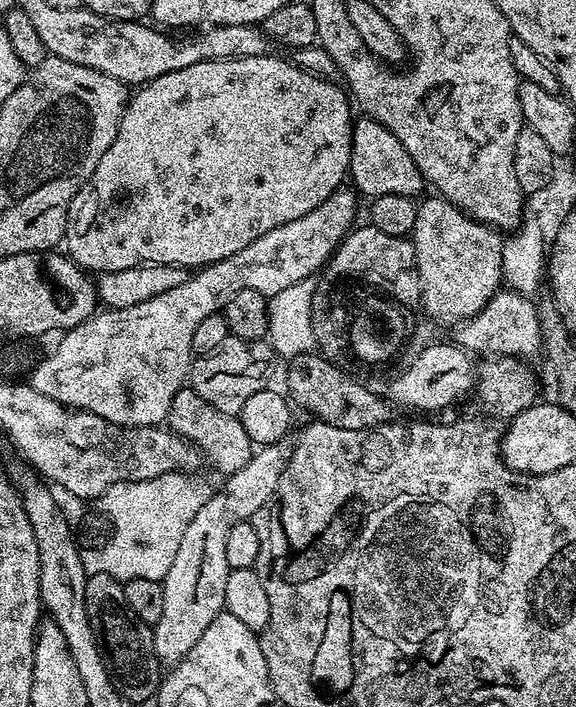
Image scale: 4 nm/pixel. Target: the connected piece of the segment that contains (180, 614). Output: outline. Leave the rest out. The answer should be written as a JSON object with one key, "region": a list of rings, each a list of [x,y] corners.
{"region":[[[283,443],[269,444],[253,451],[250,462],[242,466],[232,476],[227,477],[224,485],[216,493],[209,495],[205,499],[202,510],[194,516],[194,522],[186,526],[186,534],[182,534],[182,543],[178,545],[178,554],[174,554],[174,562],[170,570],[163,578],[164,593],[162,594],[162,618],[153,627],[154,634],[154,654],[165,669],[171,670],[176,665],[182,663],[186,654],[194,650],[198,638],[202,638],[202,633],[206,631],[206,626],[210,626],[208,618],[211,614],[225,611],[224,599],[226,598],[226,580],[230,571],[226,560],[226,538],[230,533],[230,528],[235,523],[243,521],[245,518],[252,518],[256,511],[264,503],[271,501],[276,494],[276,487],[284,473],[284,467],[288,464],[290,455],[287,447],[283,448]]]}

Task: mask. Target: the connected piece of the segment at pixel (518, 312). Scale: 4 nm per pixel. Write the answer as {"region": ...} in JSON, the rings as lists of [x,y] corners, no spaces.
{"region":[[[509,288],[497,291],[476,316],[469,317],[455,329],[455,343],[472,354],[484,351],[487,355],[519,356],[527,360],[533,358],[539,350],[541,353],[544,341],[540,316],[532,309],[530,301],[527,295]]]}

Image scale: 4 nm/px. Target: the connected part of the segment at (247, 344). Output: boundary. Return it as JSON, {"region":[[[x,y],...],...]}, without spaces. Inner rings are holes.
{"region":[[[225,335],[214,346],[214,350],[200,352],[192,361],[190,369],[190,386],[214,410],[222,410],[222,414],[236,416],[246,405],[246,400],[256,391],[262,391],[269,383],[268,371],[272,368],[274,351],[263,339],[244,340],[241,336]]]}

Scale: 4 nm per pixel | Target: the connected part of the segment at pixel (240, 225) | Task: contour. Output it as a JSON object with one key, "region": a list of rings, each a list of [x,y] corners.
{"region":[[[269,54],[194,62],[194,66],[167,72],[137,87],[124,108],[118,134],[114,142],[110,142],[110,150],[98,158],[94,174],[90,174],[79,194],[72,199],[72,213],[66,233],[67,255],[92,274],[126,270],[139,264],[176,264],[179,268],[199,270],[230,258],[230,254],[238,254],[238,250],[250,246],[254,238],[262,238],[262,234],[274,230],[274,226],[282,226],[286,222],[294,222],[294,218],[310,214],[310,210],[322,206],[326,198],[333,196],[348,176],[354,108],[349,93],[341,85],[340,89],[332,83],[336,82],[302,70],[291,59],[279,60],[275,54]]]}

